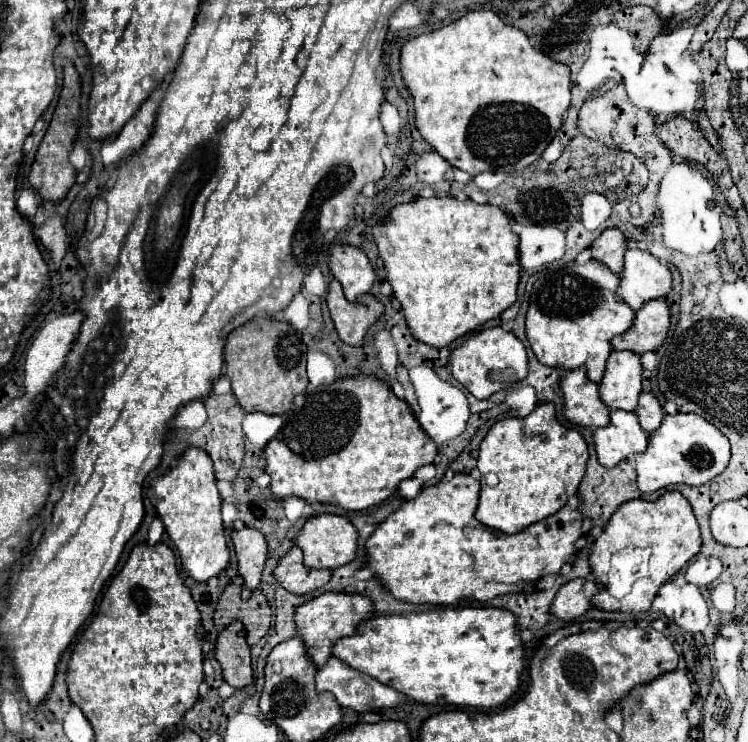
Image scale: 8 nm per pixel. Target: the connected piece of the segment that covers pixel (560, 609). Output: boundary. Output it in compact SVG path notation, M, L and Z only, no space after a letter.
M574 578L560 586L556 598L550 604L550 614L560 620L576 620L590 608L592 596L600 590L602 586L592 578Z

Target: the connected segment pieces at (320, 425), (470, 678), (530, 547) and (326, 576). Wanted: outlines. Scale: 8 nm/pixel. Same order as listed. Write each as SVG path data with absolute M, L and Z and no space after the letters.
M366 376L314 388L302 408L284 416L284 426L264 452L266 472L272 476L270 490L276 498L300 496L306 502L364 510L384 502L420 466L432 464L438 446L386 382Z
M434 608L428 612L400 614L400 616L374 616L358 624L352 636L340 638L332 646L332 654L354 670L360 670L378 682L402 692L406 698L418 704L452 704L472 708L496 708L502 706L520 684L522 664L522 640L514 616L500 608Z
M456 474L450 482L438 482L424 488L414 500L404 502L396 512L392 512L382 524L376 526L374 534L366 540L366 566L382 582L382 586L402 602L412 604L434 604L434 606L454 606L462 598L476 598L478 602L492 600L496 596L518 592L526 582L536 582L546 574L558 574L572 554L576 554L576 540L582 536L582 514L578 510L562 508L560 512L540 520L526 528L526 532L506 536L494 532L474 518L478 506L480 480L470 474Z
M292 546L288 550L288 554L272 570L272 576L288 592L292 592L292 594L306 594L306 592L312 592L316 588L322 588L330 580L332 572L330 570L306 568L302 564L302 550Z

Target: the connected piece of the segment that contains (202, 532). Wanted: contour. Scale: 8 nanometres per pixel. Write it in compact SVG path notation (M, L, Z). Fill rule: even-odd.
M186 448L178 466L158 478L150 488L150 502L162 518L168 536L178 548L184 570L190 578L206 582L220 574L230 560L228 544L224 538L222 516L220 516L220 494L216 488L216 476L212 472L210 456L202 448Z

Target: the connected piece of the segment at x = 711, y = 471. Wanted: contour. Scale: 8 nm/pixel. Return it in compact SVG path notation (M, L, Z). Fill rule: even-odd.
M682 412L674 416L666 414L660 428L656 428L648 436L646 452L636 454L638 488L650 494L678 482L690 486L702 486L714 476L718 476L718 472L726 468L728 460L730 460L730 442L722 432L718 432L718 428L702 420L702 416Z

